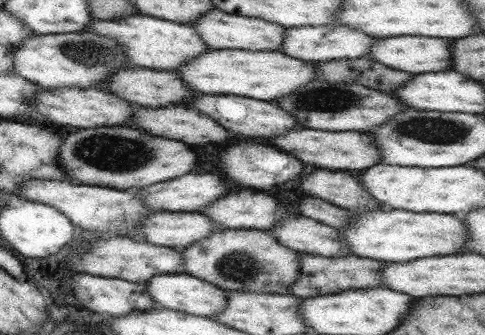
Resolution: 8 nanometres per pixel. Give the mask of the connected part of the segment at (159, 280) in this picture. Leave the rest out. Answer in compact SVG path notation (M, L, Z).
M187 272L154 275L145 284L151 300L159 307L188 313L191 316L203 317L204 319L212 319L226 308L226 292L216 287L216 285L210 284L208 281L190 276Z

